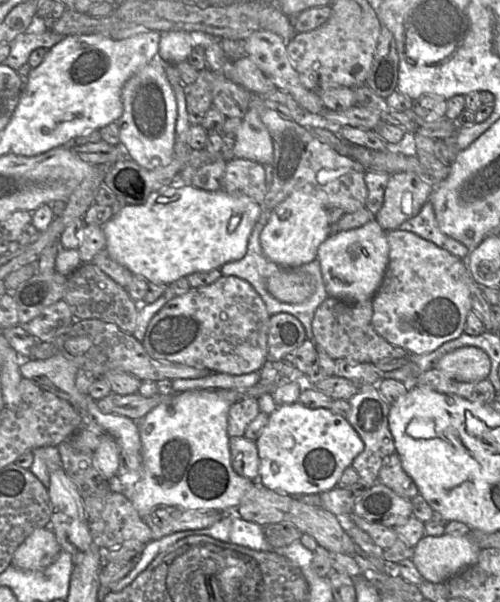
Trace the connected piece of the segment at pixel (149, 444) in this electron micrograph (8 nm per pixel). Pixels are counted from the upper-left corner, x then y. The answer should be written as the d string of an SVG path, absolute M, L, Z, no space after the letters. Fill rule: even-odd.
M224 389L174 393L139 422L144 471L142 478L134 485L129 500L141 517L162 506L213 510L228 516L228 513L236 513L234 509L245 493L256 485L256 482L239 475L232 467L228 412L233 402L223 396L222 390Z

